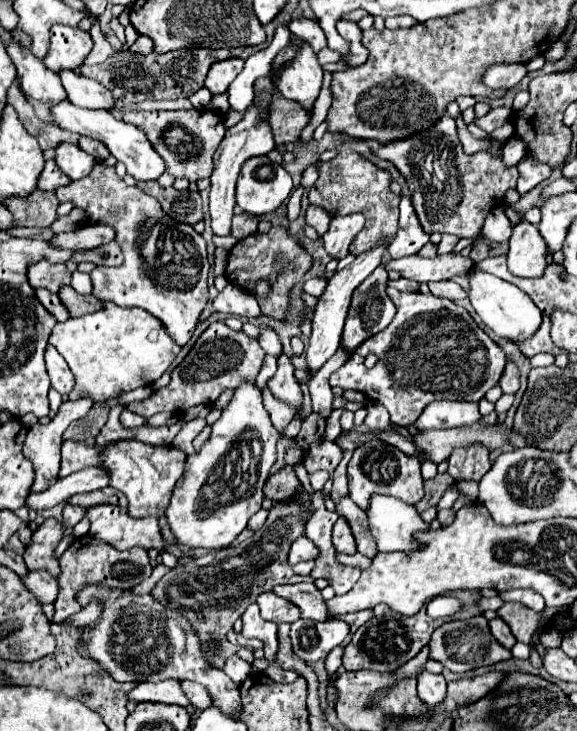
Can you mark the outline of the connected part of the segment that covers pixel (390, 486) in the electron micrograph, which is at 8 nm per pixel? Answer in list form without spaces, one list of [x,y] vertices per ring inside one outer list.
[[[367,442],[367,446],[359,446],[347,466],[347,476],[349,496],[363,510],[369,508],[373,494],[387,494],[407,504],[417,504],[423,500],[421,464],[415,462],[415,458],[407,458],[401,450],[395,450],[395,446],[387,446],[385,442]]]

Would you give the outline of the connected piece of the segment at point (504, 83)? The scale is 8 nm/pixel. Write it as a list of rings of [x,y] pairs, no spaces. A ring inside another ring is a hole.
[[[511,64],[511,66],[491,66],[483,78],[483,82],[491,88],[515,88],[527,74],[527,68],[523,64]]]

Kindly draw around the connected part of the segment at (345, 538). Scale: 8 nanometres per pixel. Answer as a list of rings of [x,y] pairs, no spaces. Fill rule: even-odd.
[[[339,516],[339,520],[333,526],[333,546],[341,554],[355,554],[357,552],[357,546],[355,546],[353,534],[351,534],[351,528],[349,528],[347,520],[341,518],[341,516]]]

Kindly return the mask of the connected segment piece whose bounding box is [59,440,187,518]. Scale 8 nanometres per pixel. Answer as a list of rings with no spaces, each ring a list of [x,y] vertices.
[[[65,440],[63,442],[63,460],[59,476],[69,476],[77,470],[99,466],[109,474],[109,486],[121,490],[129,498],[129,514],[135,518],[155,516],[161,518],[165,514],[167,502],[173,494],[175,482],[183,476],[185,470],[185,452],[175,446],[151,446],[139,440],[121,440],[113,442],[105,448],[87,446],[79,440]]]

